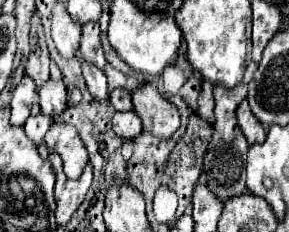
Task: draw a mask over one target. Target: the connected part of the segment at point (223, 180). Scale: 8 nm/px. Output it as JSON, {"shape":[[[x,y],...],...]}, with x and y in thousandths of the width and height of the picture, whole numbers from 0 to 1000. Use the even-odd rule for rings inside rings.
{"shape":[[[865,272],[851,289],[844,341],[830,349],[830,366],[817,366],[817,384],[740,384],[740,427],[747,427],[747,522],[740,522],[740,573],[734,573],[734,608],[727,634],[706,668],[706,728],[699,728],[699,789],[713,789],[727,806],[727,823],[761,858],[761,866],[789,866],[803,849],[830,849],[837,832],[851,832],[851,763],[844,763],[844,711],[851,711],[851,659],[858,659],[858,616],[851,591],[837,582],[824,530],[817,530],[817,461],[830,453],[830,435],[851,427],[858,409],[858,358],[872,341],[886,306],[886,272]]]}

